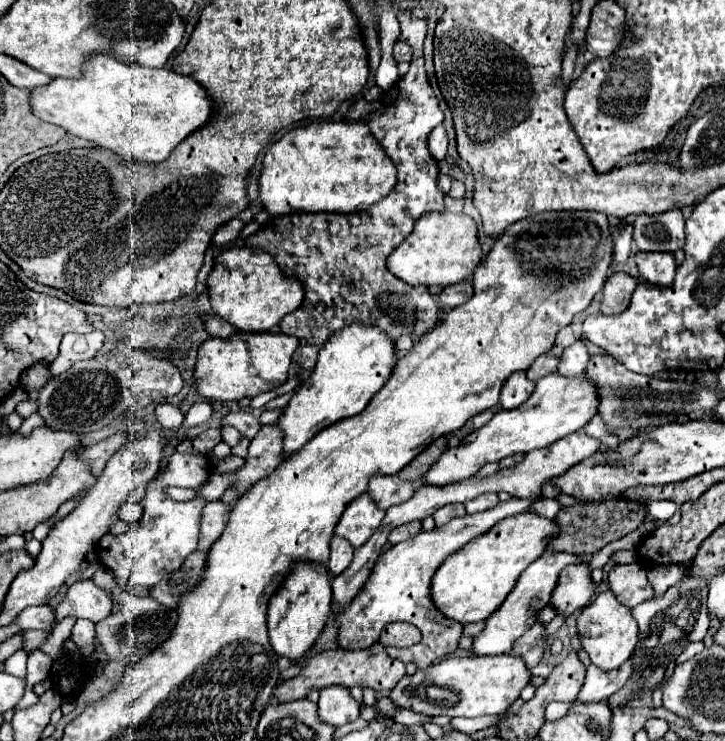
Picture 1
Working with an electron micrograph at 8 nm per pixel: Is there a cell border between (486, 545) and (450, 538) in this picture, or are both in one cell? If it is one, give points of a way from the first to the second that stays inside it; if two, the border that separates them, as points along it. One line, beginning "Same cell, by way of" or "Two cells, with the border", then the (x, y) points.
Two cells, with the border (430, 589), (434, 573), (452, 553), (459, 551), (468, 541), (479, 538), (480, 535), (495, 527), (496, 523), (499, 523), (502, 519), (529, 512)

